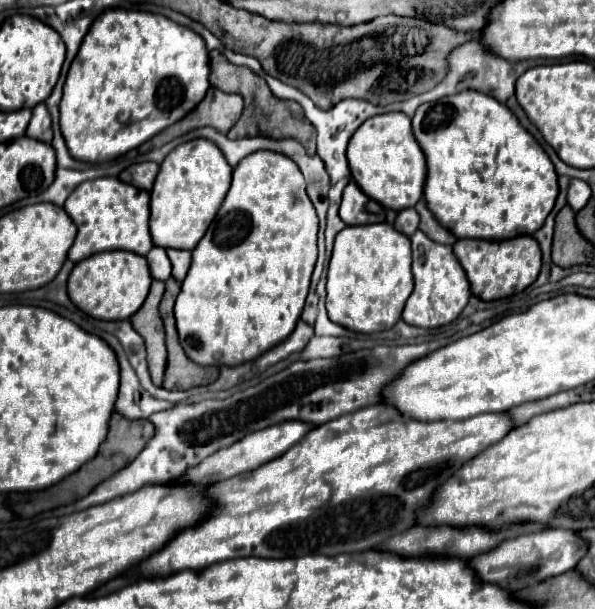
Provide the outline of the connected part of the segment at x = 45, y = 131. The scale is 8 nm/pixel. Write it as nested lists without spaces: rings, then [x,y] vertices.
[[[41,103],[41,105],[37,105],[37,107],[33,109],[33,117],[31,117],[31,123],[29,123],[25,135],[33,137],[33,139],[39,139],[39,141],[43,141],[43,143],[51,143],[51,139],[53,139],[51,115],[49,115],[45,103]]]

